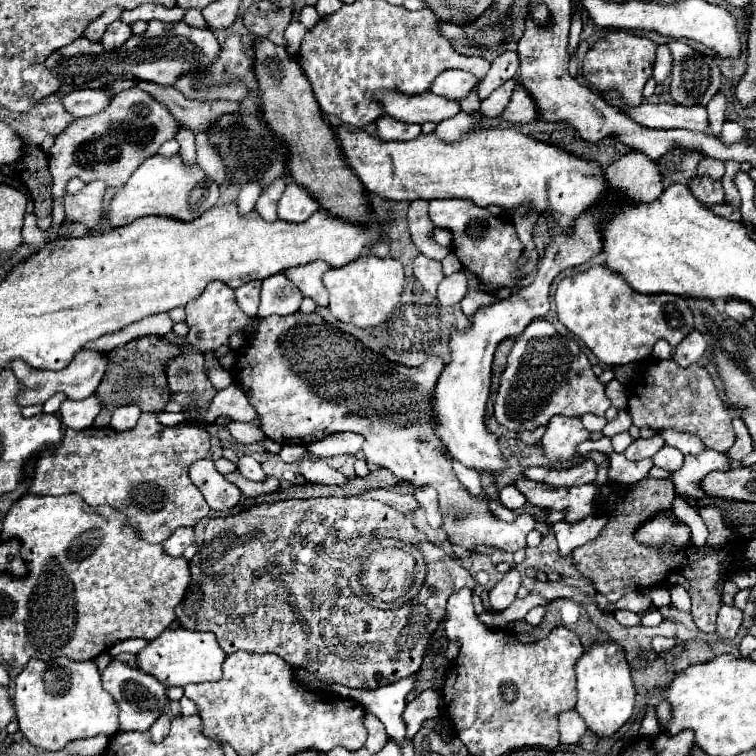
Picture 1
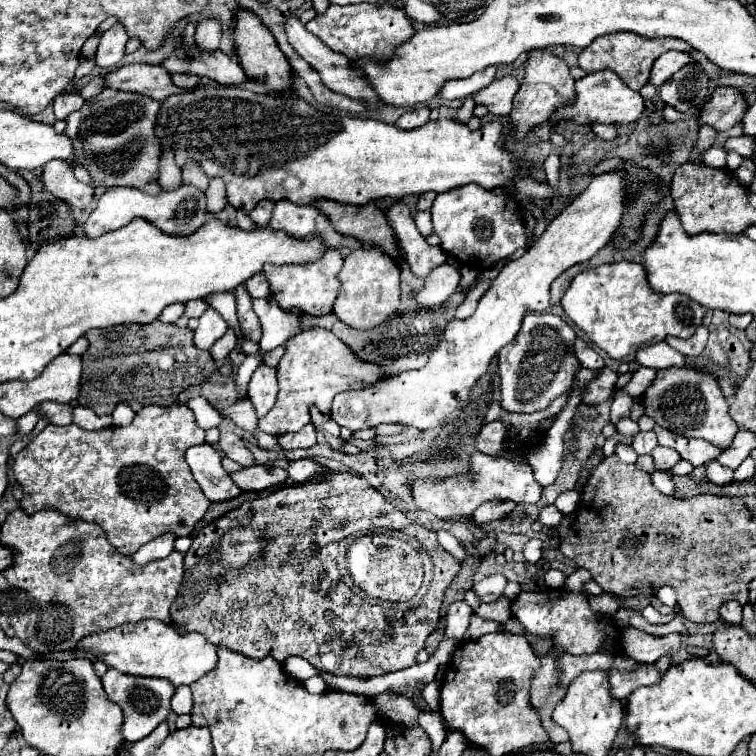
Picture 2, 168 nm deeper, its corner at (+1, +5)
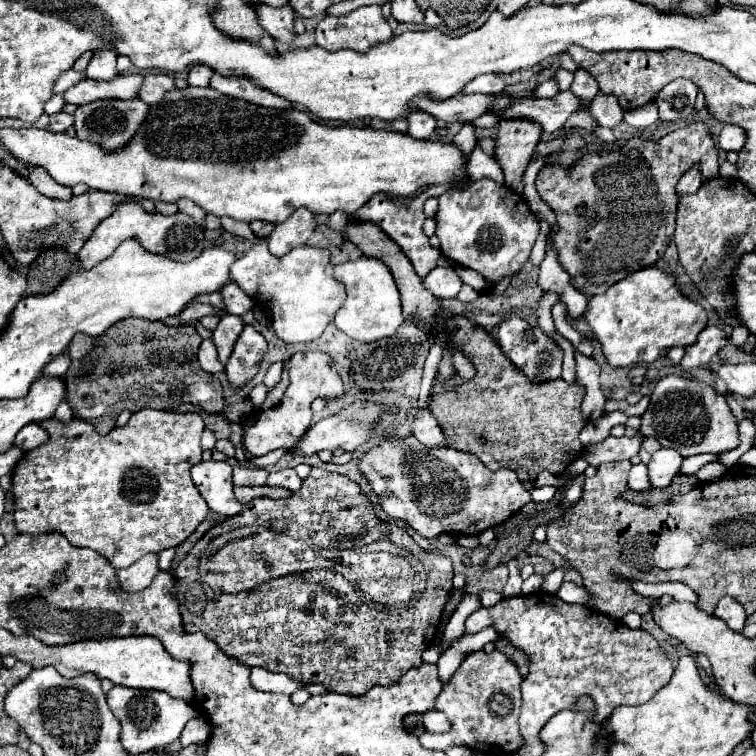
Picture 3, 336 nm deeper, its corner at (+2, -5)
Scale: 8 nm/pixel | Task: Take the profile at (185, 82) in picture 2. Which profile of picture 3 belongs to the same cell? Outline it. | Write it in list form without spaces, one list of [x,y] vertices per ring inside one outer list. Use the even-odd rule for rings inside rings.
[[[146,74],[144,76],[144,86],[140,88],[142,90],[140,92],[140,100],[144,100],[150,106],[154,106],[168,92],[172,92],[172,88],[176,88],[172,76],[168,76],[168,74]]]

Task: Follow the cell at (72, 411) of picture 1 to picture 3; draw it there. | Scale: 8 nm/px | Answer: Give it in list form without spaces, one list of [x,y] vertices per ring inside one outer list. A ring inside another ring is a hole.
[[[38,422],[26,424],[26,426],[18,432],[18,436],[16,436],[16,440],[14,440],[14,444],[18,444],[18,446],[24,448],[24,450],[34,450],[34,448],[38,448],[38,446],[44,444],[44,442],[48,442],[48,432],[44,432],[44,428],[42,428]]]

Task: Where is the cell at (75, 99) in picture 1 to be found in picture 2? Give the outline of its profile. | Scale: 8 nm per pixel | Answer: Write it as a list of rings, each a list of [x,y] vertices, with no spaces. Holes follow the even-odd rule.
[[[73,92],[73,94],[61,94],[61,96],[57,96],[55,100],[53,100],[53,110],[55,110],[55,116],[57,116],[57,120],[65,120],[71,112],[75,112],[75,110],[79,110],[81,106],[83,106],[83,98],[77,94],[77,92]]]

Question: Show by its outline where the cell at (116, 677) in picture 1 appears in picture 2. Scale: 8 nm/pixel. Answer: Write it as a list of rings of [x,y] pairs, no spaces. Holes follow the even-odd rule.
[[[107,670],[103,680],[103,688],[107,696],[119,704],[125,712],[125,722],[123,722],[123,738],[127,742],[137,742],[151,734],[167,716],[171,714],[171,696],[175,694],[175,688],[169,686],[165,680],[157,678],[137,678],[129,674],[121,674],[119,670]]]

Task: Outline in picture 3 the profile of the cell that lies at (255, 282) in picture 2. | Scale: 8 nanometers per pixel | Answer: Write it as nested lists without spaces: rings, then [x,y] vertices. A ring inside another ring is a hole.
[[[234,282],[226,284],[222,288],[222,296],[224,296],[224,304],[226,304],[228,314],[244,316],[248,310],[254,308],[254,300],[248,298],[248,294],[240,286],[236,286]]]

